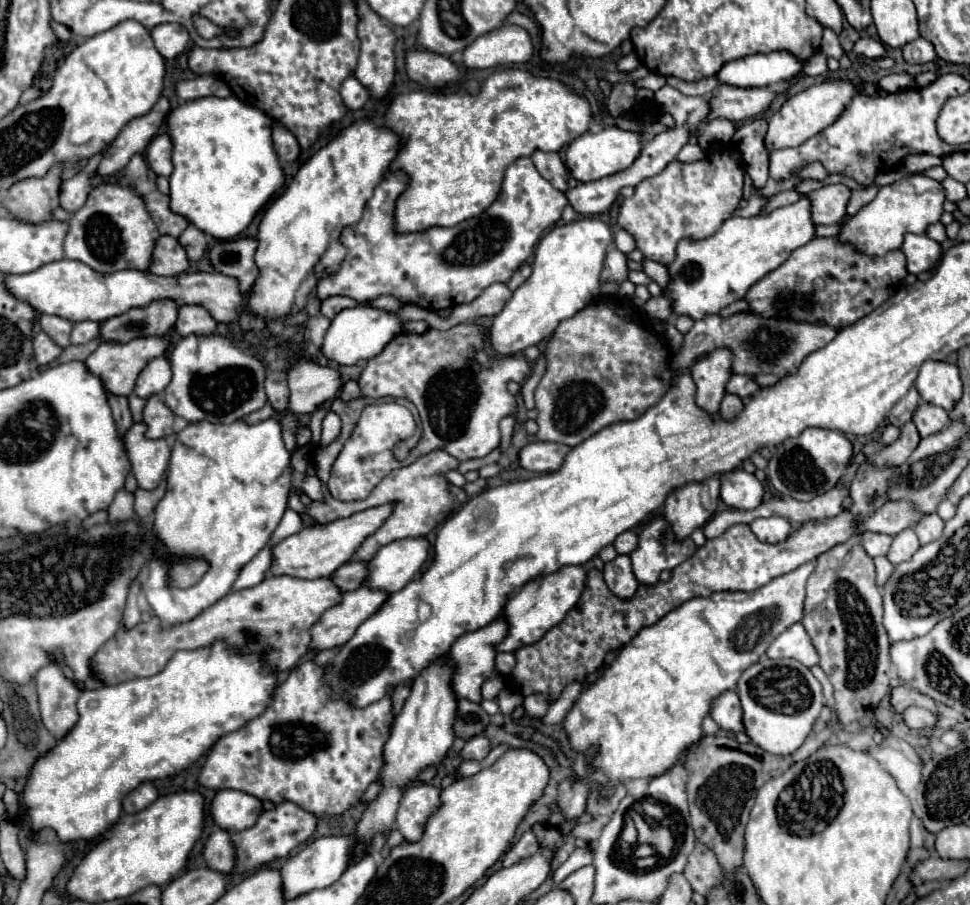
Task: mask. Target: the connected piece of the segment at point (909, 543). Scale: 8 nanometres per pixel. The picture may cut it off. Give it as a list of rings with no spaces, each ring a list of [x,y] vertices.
[[[906,529],[904,533],[900,533],[900,535],[894,537],[894,541],[892,541],[890,551],[888,551],[886,557],[888,557],[888,561],[892,565],[898,565],[898,563],[910,559],[914,555],[914,551],[918,551],[918,547],[920,547],[920,543],[918,543],[916,533],[912,529]]]

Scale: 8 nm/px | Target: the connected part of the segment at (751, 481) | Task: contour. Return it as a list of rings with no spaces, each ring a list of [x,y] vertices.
[[[736,469],[722,477],[720,497],[728,507],[748,511],[762,503],[764,487],[754,475],[746,473],[744,469]]]

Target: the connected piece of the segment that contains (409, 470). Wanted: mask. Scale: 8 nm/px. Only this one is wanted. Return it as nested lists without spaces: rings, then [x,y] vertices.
[[[432,451],[432,453],[422,455],[414,465],[394,469],[390,475],[386,475],[374,487],[374,491],[366,499],[360,499],[360,501],[354,501],[354,503],[344,503],[344,501],[332,499],[330,491],[324,485],[326,501],[324,503],[312,501],[312,505],[306,507],[306,509],[318,523],[328,523],[328,521],[336,521],[338,517],[350,517],[356,511],[378,507],[378,505],[384,505],[384,503],[396,503],[396,509],[386,519],[386,523],[374,535],[370,535],[354,555],[356,561],[370,561],[382,545],[398,541],[398,539],[406,539],[406,537],[426,537],[434,527],[438,527],[444,519],[448,519],[452,515],[454,497],[450,493],[450,481],[444,475],[446,475],[446,471],[458,469],[458,463],[460,461],[454,459],[452,455],[446,455],[446,451]]]

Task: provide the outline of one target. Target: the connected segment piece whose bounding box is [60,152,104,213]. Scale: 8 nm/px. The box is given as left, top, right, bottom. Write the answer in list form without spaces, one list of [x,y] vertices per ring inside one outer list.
[[[103,152],[93,156],[87,163],[86,169],[80,171],[78,175],[74,175],[72,179],[66,179],[60,187],[60,207],[74,213],[82,207],[82,203],[86,203],[88,193],[92,189],[90,185],[90,171],[98,167],[100,159],[103,158]]]

